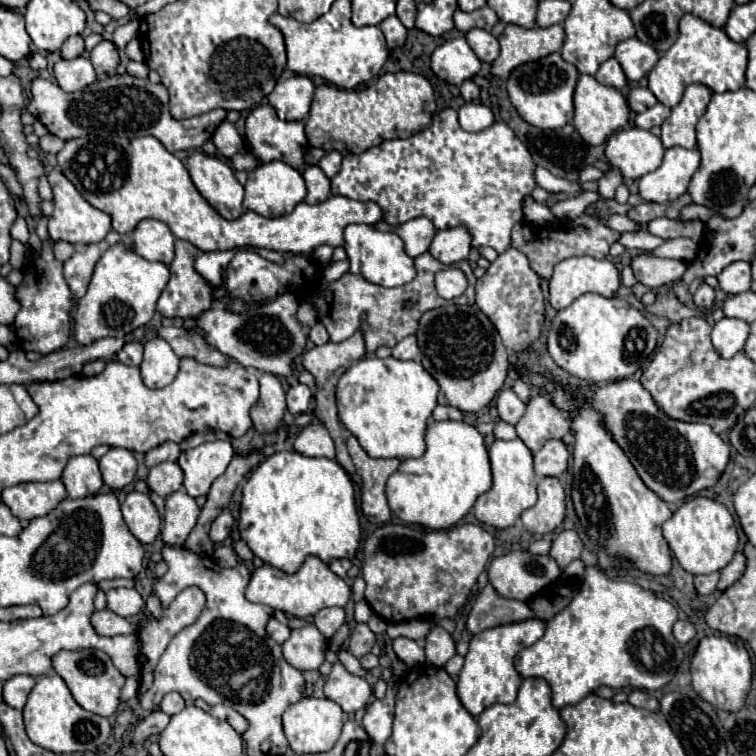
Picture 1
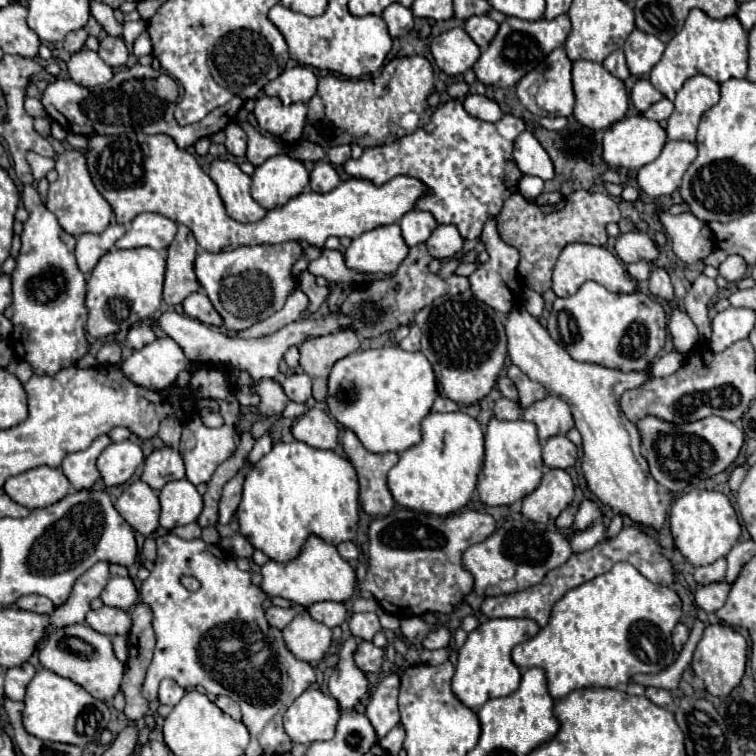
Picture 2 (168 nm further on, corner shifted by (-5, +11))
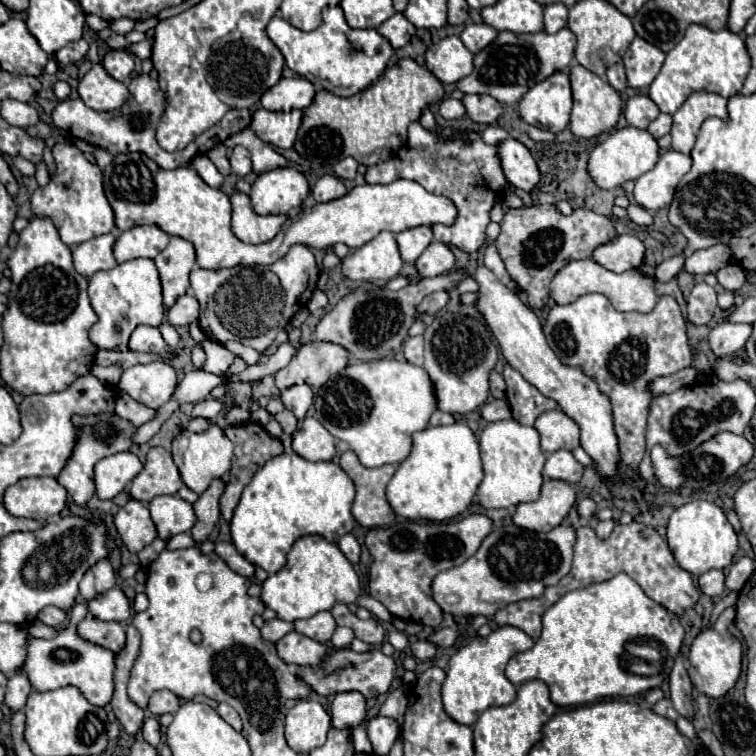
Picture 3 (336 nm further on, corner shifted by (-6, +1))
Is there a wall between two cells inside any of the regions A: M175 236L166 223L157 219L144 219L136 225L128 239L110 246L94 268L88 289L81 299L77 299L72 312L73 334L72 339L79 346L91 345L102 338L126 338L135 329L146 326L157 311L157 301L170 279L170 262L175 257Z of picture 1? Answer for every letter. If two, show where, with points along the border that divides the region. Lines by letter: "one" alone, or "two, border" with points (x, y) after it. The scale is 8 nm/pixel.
A: two, border (128, 239), (130, 247), (137, 254), (149, 260), (163, 262), (168, 266)

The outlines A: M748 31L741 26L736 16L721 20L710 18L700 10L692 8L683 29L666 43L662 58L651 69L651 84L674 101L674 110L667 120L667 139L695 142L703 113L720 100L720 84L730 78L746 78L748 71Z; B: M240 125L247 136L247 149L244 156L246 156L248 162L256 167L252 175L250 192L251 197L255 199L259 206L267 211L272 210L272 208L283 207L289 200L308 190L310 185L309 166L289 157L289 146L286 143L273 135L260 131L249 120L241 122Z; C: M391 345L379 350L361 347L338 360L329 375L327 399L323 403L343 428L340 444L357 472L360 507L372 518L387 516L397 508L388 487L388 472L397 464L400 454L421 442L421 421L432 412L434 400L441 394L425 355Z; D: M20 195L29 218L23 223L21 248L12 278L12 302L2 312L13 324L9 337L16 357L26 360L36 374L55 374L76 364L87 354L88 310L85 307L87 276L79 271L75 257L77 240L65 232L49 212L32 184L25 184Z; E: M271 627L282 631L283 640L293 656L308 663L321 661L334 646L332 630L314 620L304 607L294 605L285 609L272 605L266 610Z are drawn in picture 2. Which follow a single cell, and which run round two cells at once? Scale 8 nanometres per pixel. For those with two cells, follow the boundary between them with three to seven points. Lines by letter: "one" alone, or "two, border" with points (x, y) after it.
A: two, border (719, 85), (707, 75), (695, 73), (682, 84), (676, 92), (674, 100)
B: two, border (287, 153), (271, 155), (255, 166)
C: two, border (343, 429), (349, 428), (369, 451), (394, 451), (399, 455)
D: one
E: two, border (303, 608), (292, 618), (282, 630)

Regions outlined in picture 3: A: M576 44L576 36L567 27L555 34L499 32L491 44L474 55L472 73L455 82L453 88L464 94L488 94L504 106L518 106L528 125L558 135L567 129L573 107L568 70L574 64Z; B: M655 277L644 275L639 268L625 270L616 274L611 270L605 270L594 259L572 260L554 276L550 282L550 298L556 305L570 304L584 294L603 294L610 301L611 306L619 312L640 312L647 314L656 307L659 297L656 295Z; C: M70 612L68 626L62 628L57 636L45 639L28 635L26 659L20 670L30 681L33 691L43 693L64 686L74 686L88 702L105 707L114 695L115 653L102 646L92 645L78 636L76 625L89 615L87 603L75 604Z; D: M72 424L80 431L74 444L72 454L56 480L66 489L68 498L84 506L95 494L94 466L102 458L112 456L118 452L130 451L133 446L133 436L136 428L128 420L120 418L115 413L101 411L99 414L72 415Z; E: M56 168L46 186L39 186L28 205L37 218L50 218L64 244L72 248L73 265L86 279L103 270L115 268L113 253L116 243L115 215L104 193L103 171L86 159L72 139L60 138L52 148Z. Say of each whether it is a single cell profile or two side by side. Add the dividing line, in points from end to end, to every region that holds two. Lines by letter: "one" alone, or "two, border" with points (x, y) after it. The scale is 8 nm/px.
A: two, border (567, 72), (555, 71), (543, 80), (538, 81), (518, 101), (518, 105)
B: one
C: one
D: one
E: two, border (115, 232), (91, 237), (71, 247)

